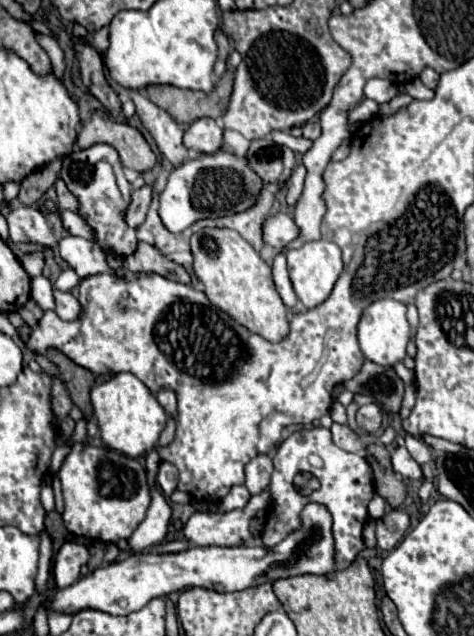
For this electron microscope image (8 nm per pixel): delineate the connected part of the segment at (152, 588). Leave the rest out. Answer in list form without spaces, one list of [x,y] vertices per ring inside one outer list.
[[[307,504],[303,508],[303,524],[299,530],[291,532],[275,548],[257,546],[193,546],[177,554],[155,554],[139,552],[121,562],[111,562],[109,566],[97,568],[87,576],[81,576],[73,586],[57,590],[53,598],[45,602],[47,610],[77,614],[77,610],[101,610],[113,616],[127,616],[141,610],[149,600],[179,592],[185,588],[209,588],[217,592],[235,592],[263,582],[275,582],[279,578],[289,578],[297,574],[325,574],[337,570],[335,546],[331,536],[331,516],[321,504]]]

